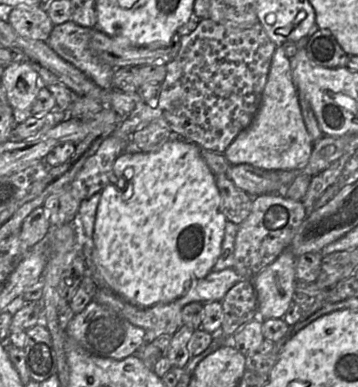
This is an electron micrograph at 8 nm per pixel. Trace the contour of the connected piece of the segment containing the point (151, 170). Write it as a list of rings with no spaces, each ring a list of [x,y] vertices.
[[[174,137],[160,149],[153,152],[123,152],[114,162],[112,182],[101,191],[93,232],[94,250],[97,254],[97,269],[108,288],[131,304],[150,307],[155,304],[168,304],[183,296],[196,282],[205,278],[221,254],[225,235],[226,216],[222,210],[222,201],[216,185],[216,177],[200,154],[199,147],[180,137]]]

